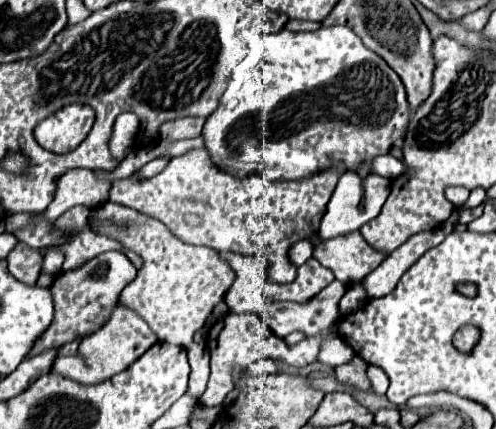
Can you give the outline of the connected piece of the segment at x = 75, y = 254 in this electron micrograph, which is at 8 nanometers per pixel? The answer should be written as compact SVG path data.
M93 231L81 233L81 237L73 237L73 241L65 241L65 245L59 245L57 249L63 251L63 255L65 255L63 269L67 269L67 271L89 261L91 257L97 257L103 251L111 251L111 249L125 251L117 241L111 241L109 237L97 235Z

